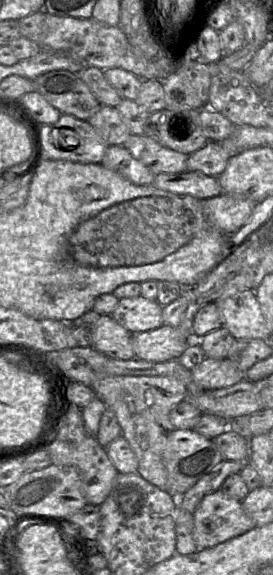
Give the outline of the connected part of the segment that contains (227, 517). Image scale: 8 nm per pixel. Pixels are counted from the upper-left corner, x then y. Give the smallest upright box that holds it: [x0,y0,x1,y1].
[193,489,255,550]

